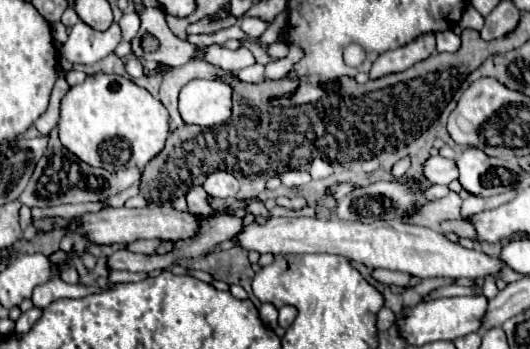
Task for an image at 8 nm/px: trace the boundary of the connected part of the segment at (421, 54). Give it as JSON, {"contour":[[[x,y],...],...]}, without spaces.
{"contour":[[[421,34],[417,40],[411,40],[409,44],[383,52],[369,72],[371,78],[381,78],[393,72],[403,72],[405,68],[429,58],[435,54],[435,34]]]}

